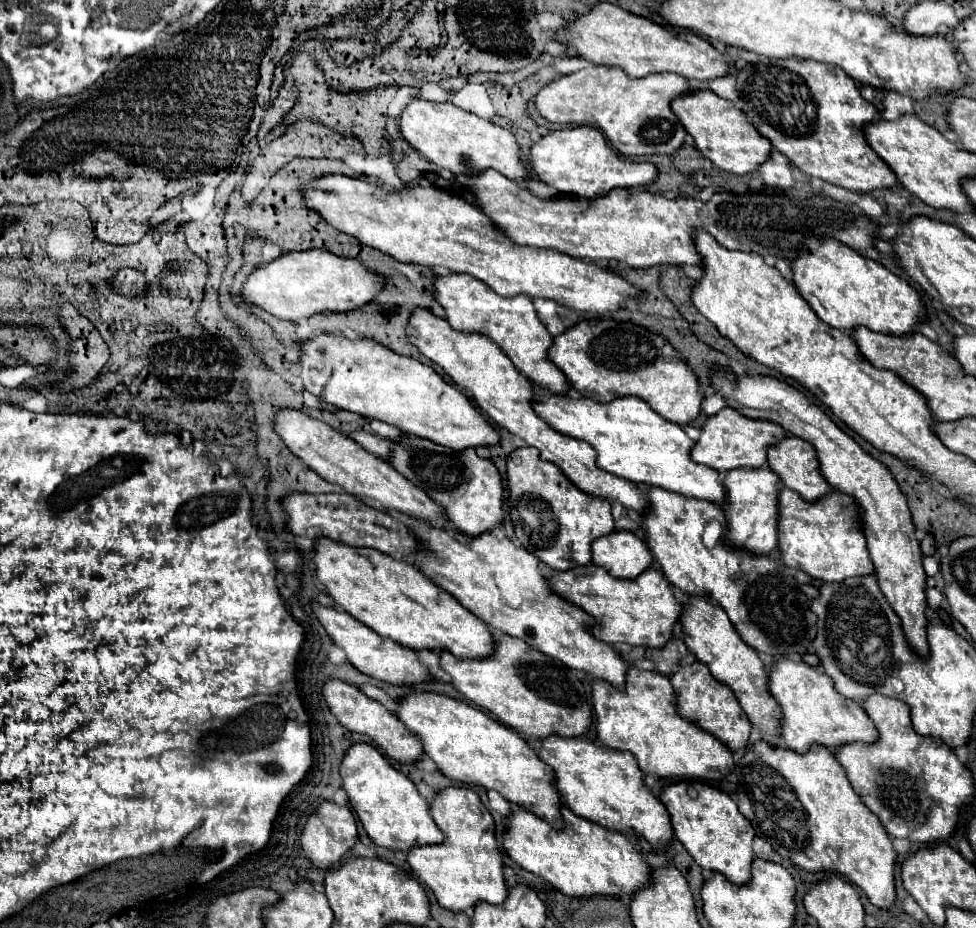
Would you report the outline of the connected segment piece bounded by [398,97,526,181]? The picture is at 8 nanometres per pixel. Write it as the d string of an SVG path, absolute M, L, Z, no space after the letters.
M414 97L400 113L398 127L402 137L422 153L428 161L446 167L454 175L466 173L466 169L496 169L502 175L522 181L526 179L526 167L522 165L520 147L514 135L492 121L486 121L474 113L462 111L452 103L436 103Z

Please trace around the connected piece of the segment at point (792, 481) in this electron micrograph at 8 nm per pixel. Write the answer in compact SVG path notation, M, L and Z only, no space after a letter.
M786 435L772 445L768 449L766 465L778 475L784 487L800 493L806 501L816 501L830 491L830 485L818 471L814 447L798 437Z

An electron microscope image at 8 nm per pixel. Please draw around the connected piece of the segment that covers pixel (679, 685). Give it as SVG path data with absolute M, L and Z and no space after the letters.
M694 661L692 665L680 667L676 673L670 675L670 683L674 689L674 697L676 697L674 707L678 709L680 717L696 723L700 729L720 739L726 747L730 747L730 751L738 751L748 745L748 737L752 729L748 715L742 711L734 693L726 685L716 681L704 663Z

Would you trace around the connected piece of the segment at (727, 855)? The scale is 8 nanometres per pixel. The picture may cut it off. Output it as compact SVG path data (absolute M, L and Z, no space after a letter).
M678 781L662 789L660 801L670 813L674 835L700 867L718 871L732 883L746 883L750 879L754 829L728 793L702 781Z

